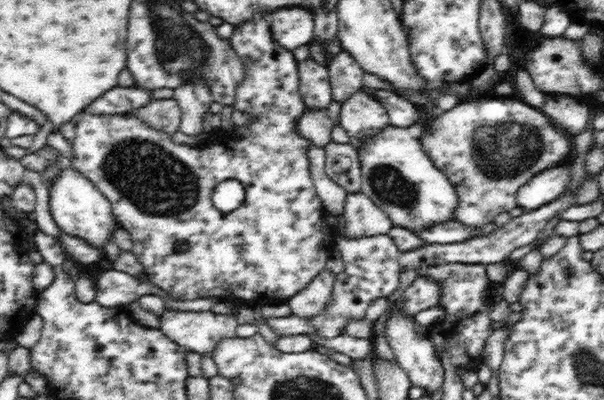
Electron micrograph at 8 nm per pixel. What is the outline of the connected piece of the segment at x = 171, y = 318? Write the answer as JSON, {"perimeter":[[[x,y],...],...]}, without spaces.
{"perimeter":[[[166,308],[159,317],[160,330],[163,334],[182,346],[189,352],[199,352],[201,356],[215,353],[214,348],[222,338],[233,338],[236,336],[237,319],[235,315],[215,314],[211,311],[193,311],[193,310],[173,310]]]}

